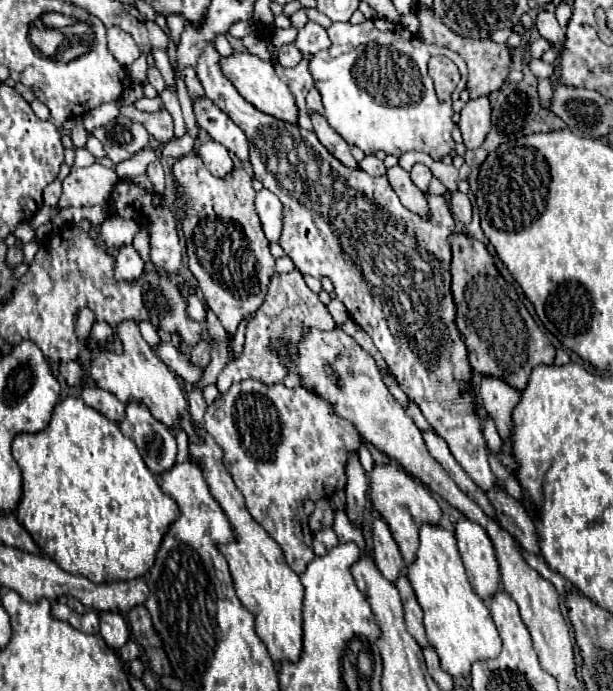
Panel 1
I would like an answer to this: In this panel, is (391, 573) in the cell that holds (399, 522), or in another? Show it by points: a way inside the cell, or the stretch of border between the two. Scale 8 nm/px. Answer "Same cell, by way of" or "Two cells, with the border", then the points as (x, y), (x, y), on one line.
Two cells, with the border (380, 517), (384, 518), (388, 523), (392, 536), (404, 557), (406, 566)

